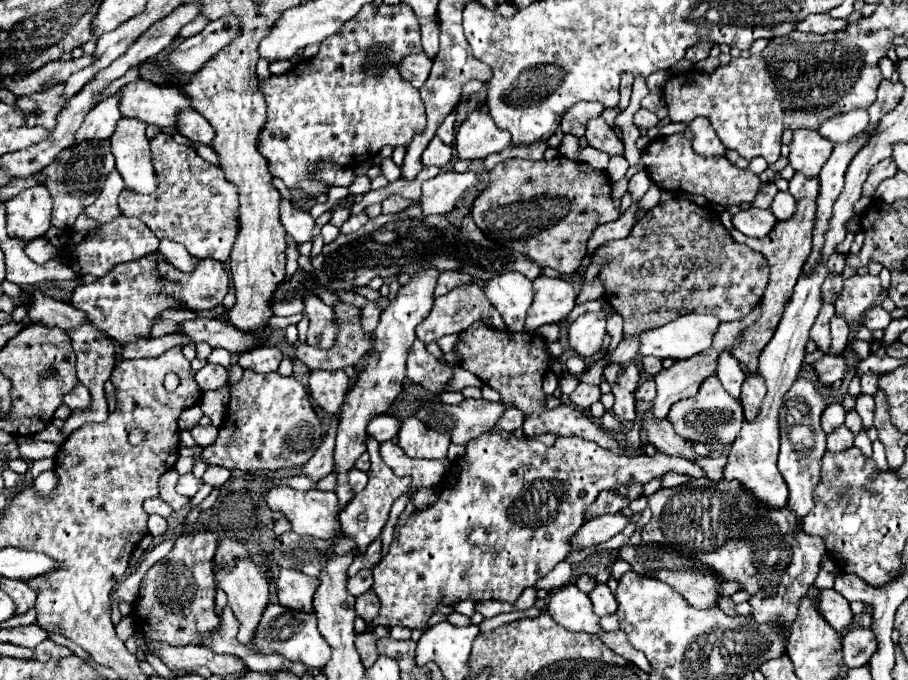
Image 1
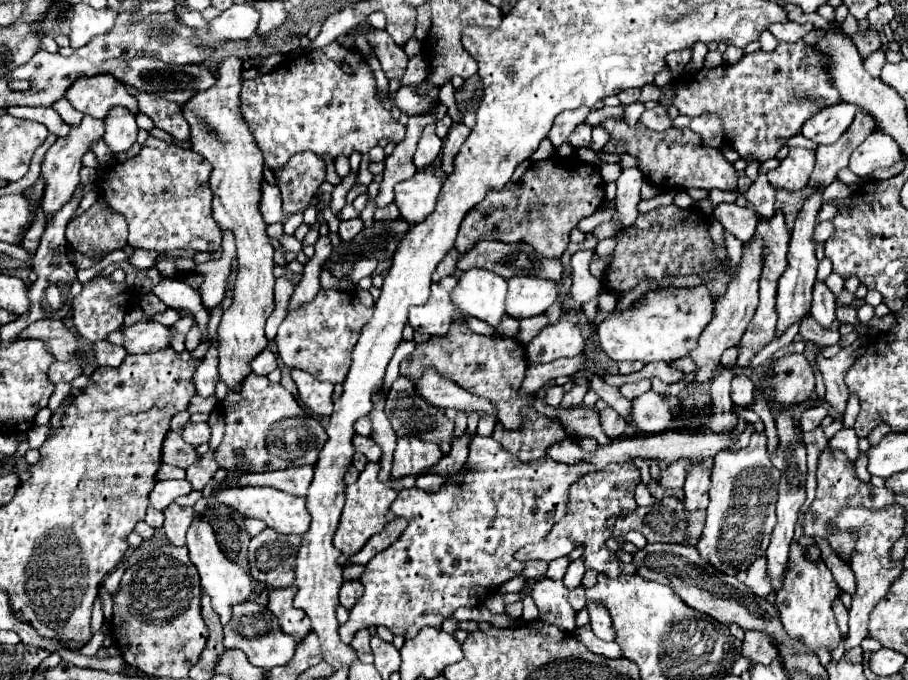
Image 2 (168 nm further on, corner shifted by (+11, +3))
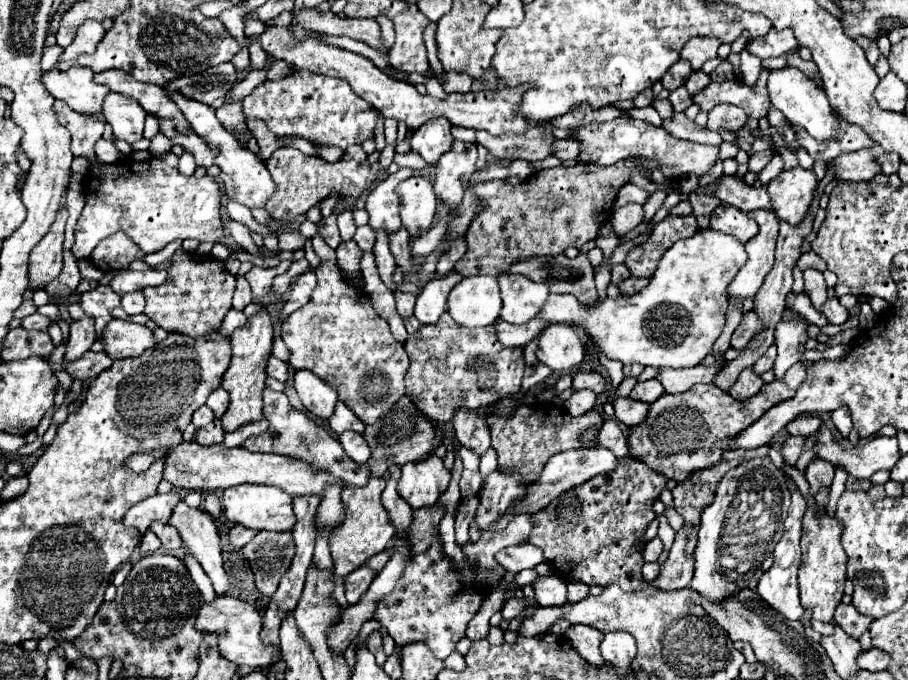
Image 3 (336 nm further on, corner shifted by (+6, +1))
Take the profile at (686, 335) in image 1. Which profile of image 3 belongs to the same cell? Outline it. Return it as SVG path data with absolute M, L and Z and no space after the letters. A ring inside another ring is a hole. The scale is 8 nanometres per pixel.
M711 229L699 231L689 239L677 241L663 255L653 279L639 293L631 297L619 295L617 299L605 299L603 303L597 303L593 307L583 307L573 295L549 295L543 311L527 323L511 325L503 319L495 321L497 339L505 347L523 347L545 327L545 321L549 323L563 321L563 323L581 325L589 333L593 343L597 343L607 357L617 359L623 365L641 363L645 367L649 365L649 367L673 367L673 369L695 367L705 359L705 355L713 351L713 343L723 331L725 311L727 311L727 285L731 283L731 279L737 275L737 271L743 267L745 261L747 261L747 253L743 249L743 243L739 243L735 237Z

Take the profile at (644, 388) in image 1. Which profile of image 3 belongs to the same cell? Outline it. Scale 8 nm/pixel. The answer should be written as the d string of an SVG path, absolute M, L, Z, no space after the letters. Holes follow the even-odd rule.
M649 379L645 383L637 383L631 391L631 399L637 399L637 401L645 401L645 403L653 403L657 397L661 397L665 393L663 385L657 381L657 379Z

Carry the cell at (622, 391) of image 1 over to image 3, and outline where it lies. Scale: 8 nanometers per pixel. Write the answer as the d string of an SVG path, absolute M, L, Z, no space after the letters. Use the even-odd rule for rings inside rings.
M605 419L603 427L599 431L599 445L611 449L617 457L627 457L629 455L629 445L627 445L627 437L623 433L623 429L619 427L617 421L613 419Z

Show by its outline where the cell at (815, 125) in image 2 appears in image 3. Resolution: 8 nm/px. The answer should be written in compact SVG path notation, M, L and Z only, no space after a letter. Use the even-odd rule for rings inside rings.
M783 67L771 73L769 83L769 97L773 101L773 107L777 107L793 125L803 127L809 135L813 135L819 141L827 141L827 139L837 139L839 137L839 123L841 117L837 113L833 113L833 107L827 103L827 95L821 87L813 85L809 77L805 77L805 73L801 73L795 67Z

